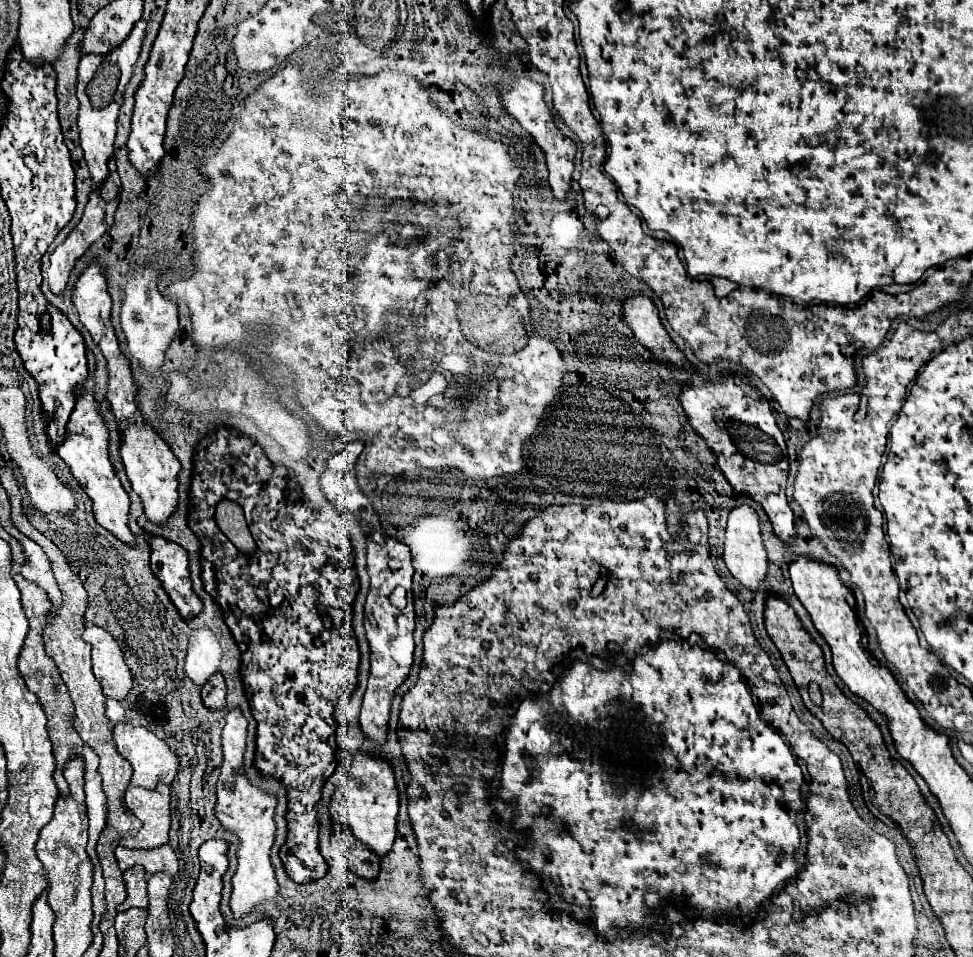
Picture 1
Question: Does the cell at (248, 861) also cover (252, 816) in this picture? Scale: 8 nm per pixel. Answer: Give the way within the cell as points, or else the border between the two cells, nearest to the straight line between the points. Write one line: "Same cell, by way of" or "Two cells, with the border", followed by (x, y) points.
Same cell, by way of (249, 839)

